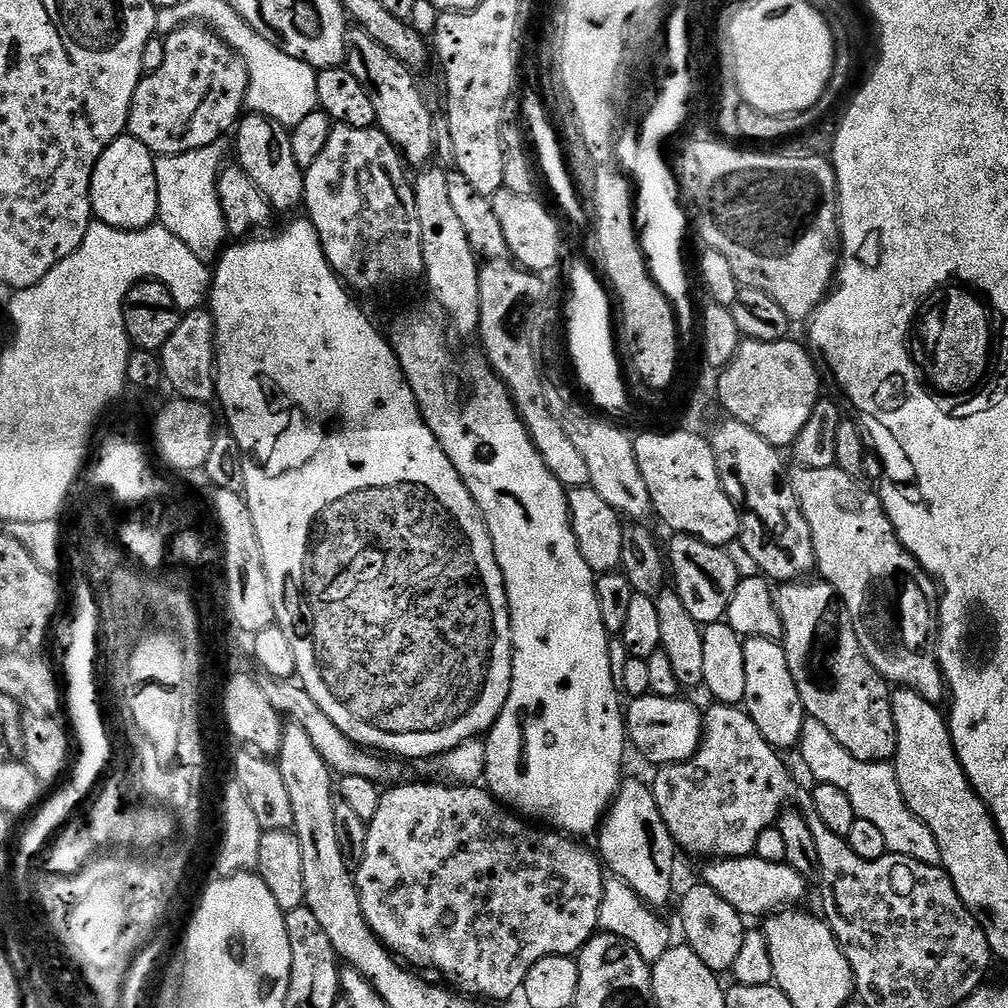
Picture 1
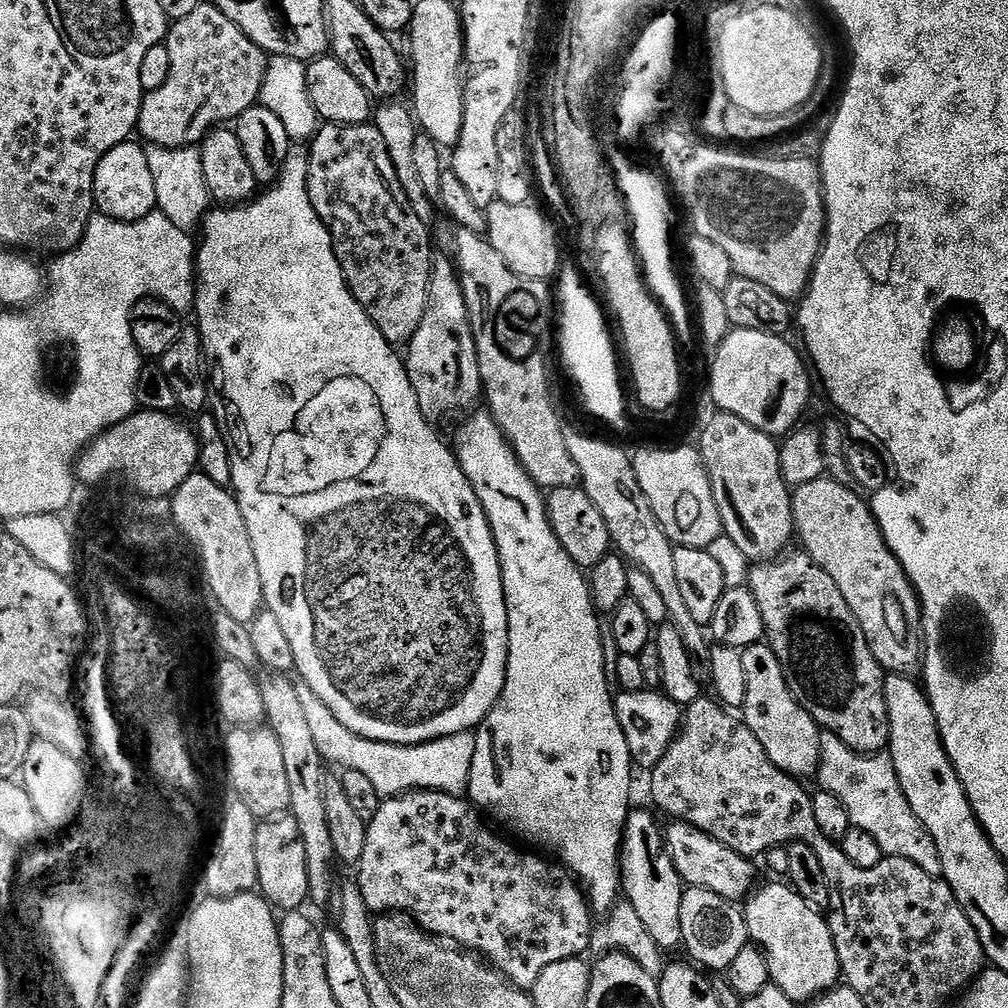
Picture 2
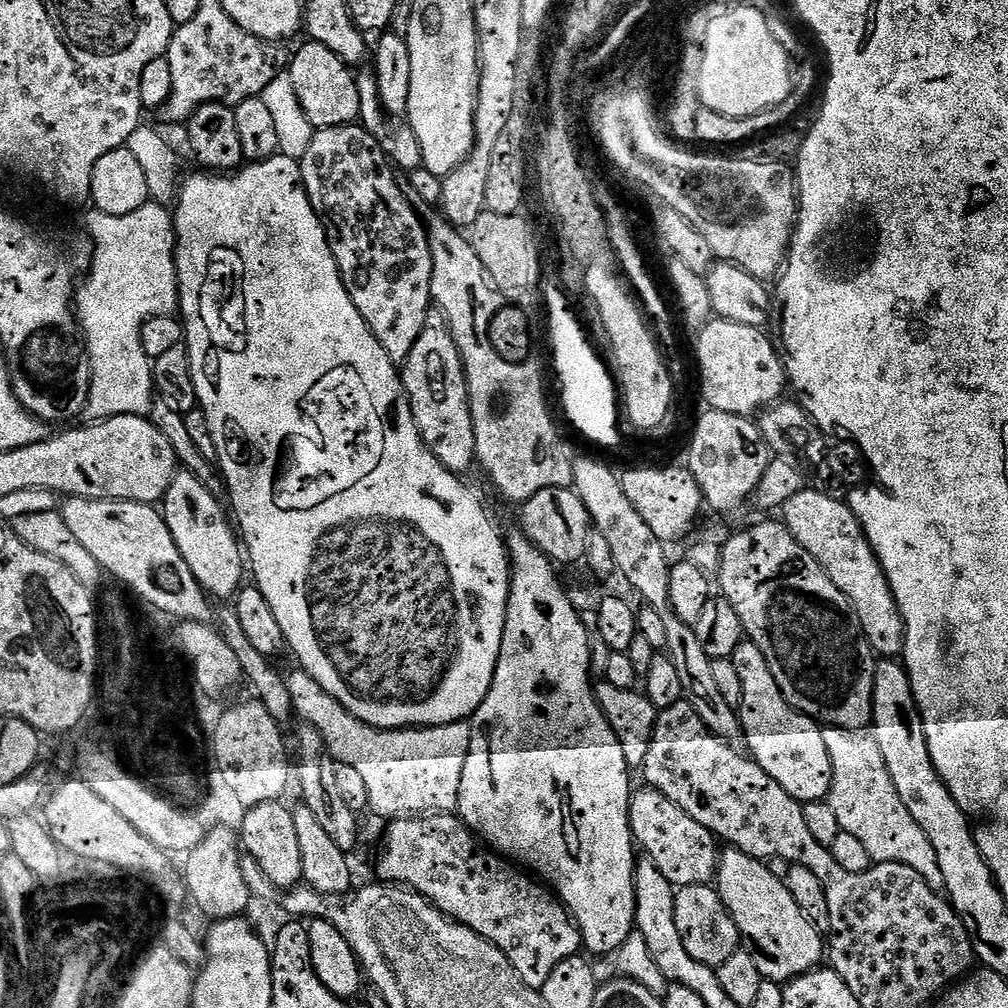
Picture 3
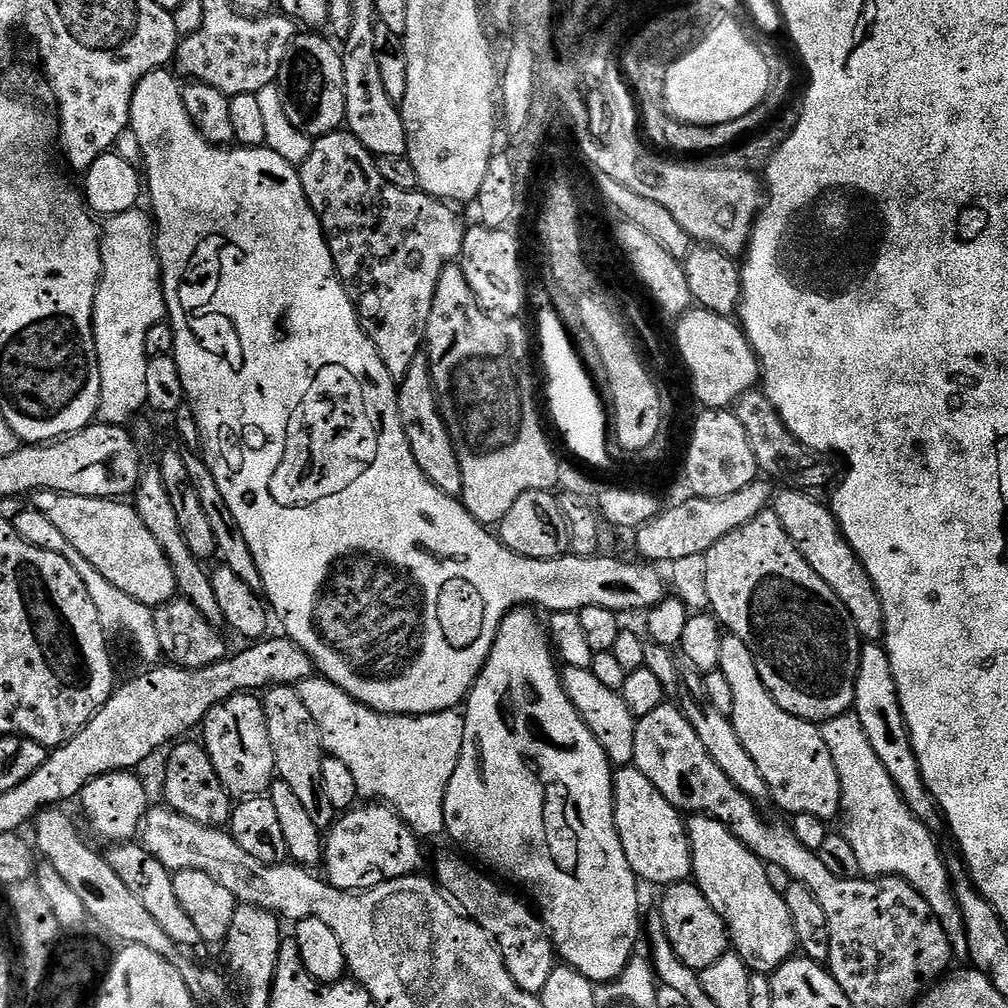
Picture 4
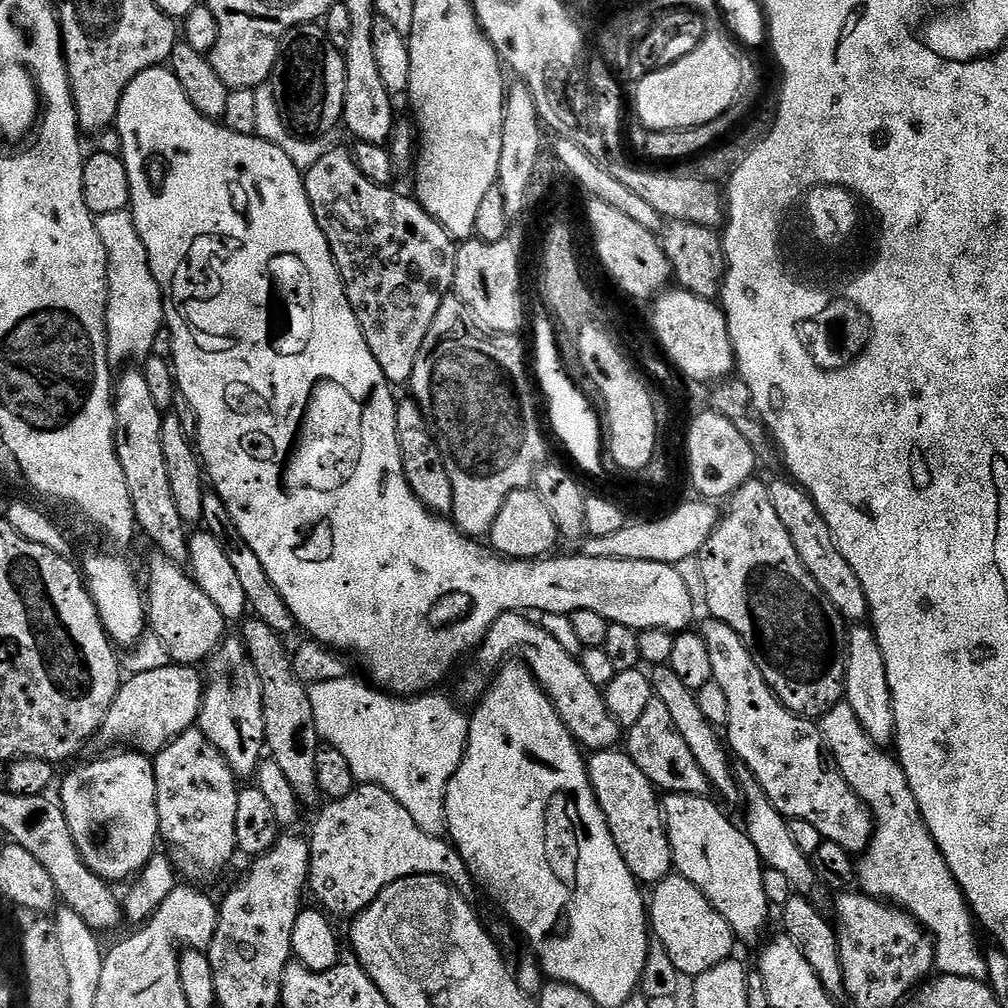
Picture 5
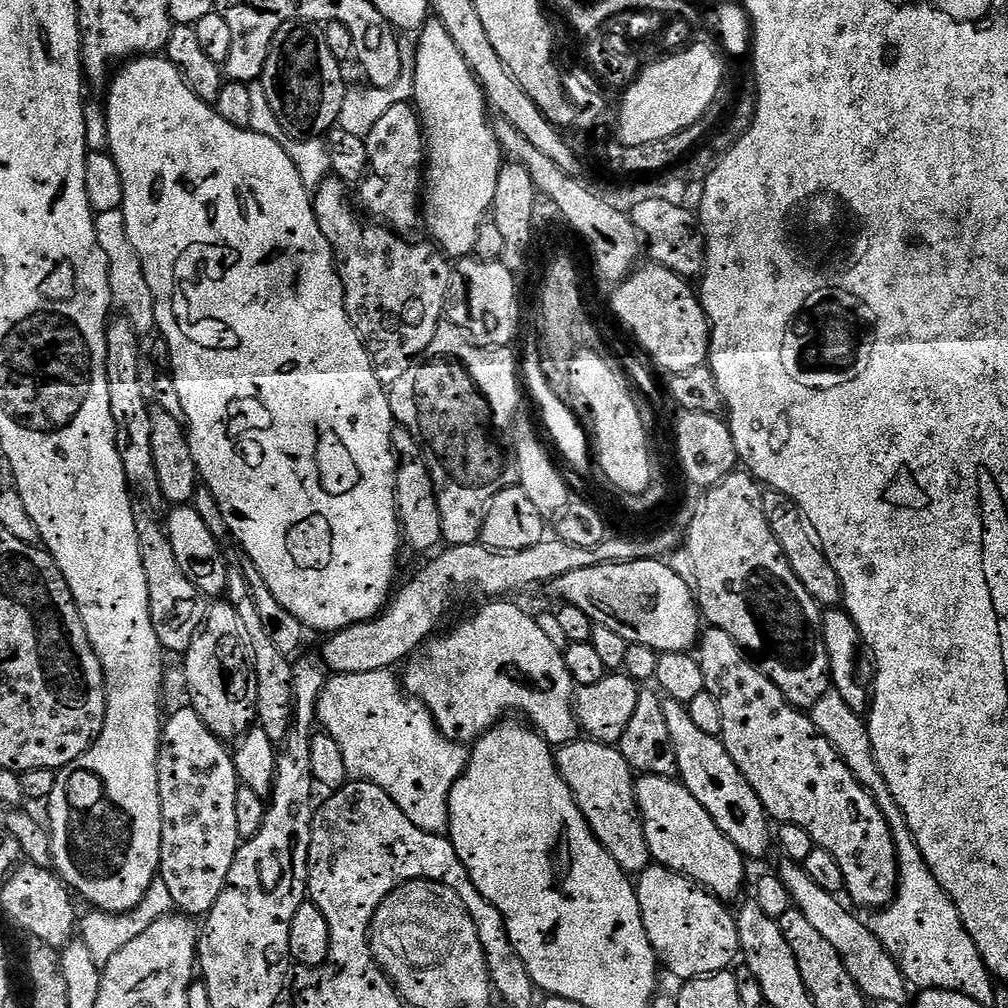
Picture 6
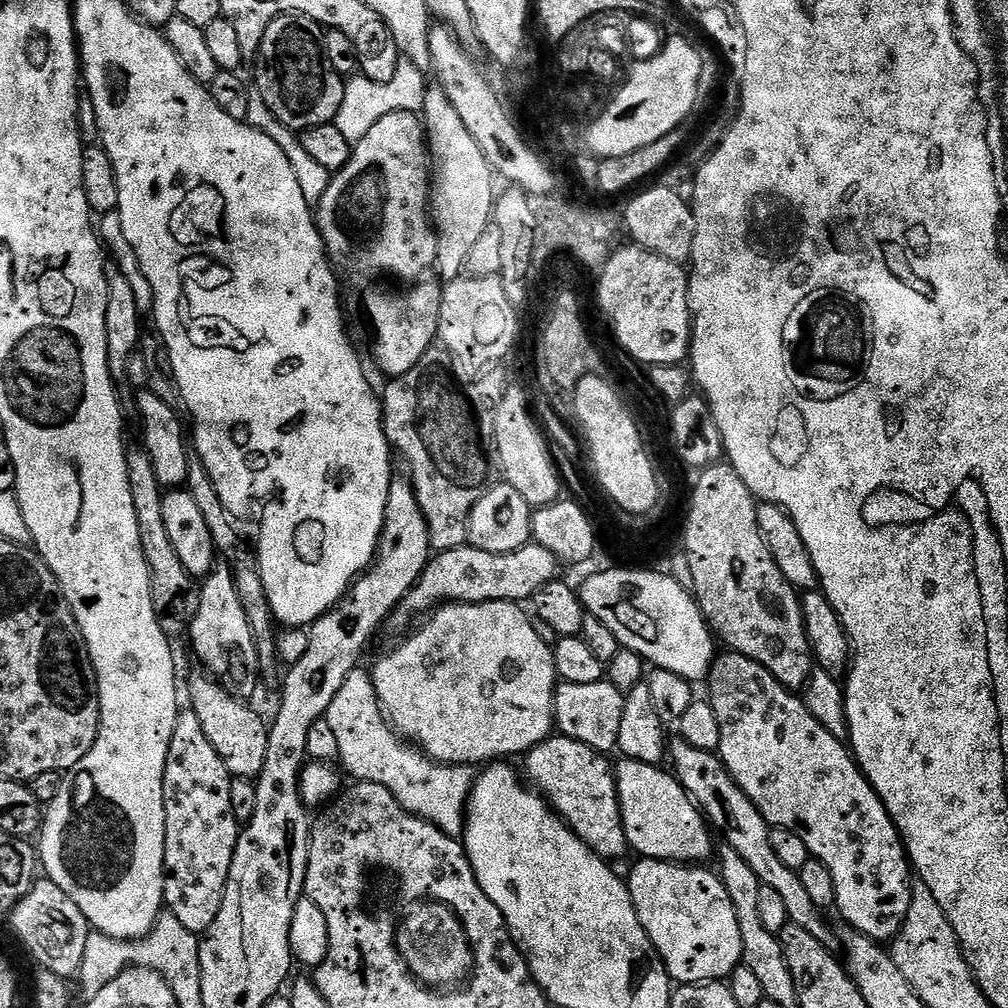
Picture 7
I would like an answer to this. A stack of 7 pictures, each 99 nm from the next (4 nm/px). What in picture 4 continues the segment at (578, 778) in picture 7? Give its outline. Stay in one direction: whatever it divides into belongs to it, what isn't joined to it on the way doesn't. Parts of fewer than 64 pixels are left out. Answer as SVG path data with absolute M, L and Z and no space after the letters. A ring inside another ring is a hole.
M620 766L615 769L612 777L614 786L614 804L616 829L618 838L622 838L622 848L626 850L626 860L630 862L630 870L636 876L637 881L648 884L664 884L671 886L674 884L683 884L692 876L692 846L688 840L688 825L680 809L674 807L646 778L646 774L639 772L635 766Z

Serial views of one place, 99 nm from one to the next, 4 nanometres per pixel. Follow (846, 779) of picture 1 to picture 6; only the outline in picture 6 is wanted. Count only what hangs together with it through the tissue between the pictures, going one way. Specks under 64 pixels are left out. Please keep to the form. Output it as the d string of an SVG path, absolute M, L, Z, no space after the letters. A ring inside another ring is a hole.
M830 690L814 702L810 710L814 726L827 738L830 746L846 762L850 774L876 800L882 810L886 822L892 828L892 837L896 843L896 861L900 867L900 883L896 885L896 899L879 913L870 927L874 935L882 942L882 946L894 958L894 962L902 970L905 981L916 990L937 988L961 992L974 998L982 1006L996 1003L994 977L984 964L982 954L978 954L978 946L974 946L974 938L964 928L962 918L958 914L958 906L946 894L946 890L934 878L930 866L926 866L926 858L922 858L922 850L918 850L918 842L912 836L910 826L894 800L874 758L872 734L868 730L865 717L861 713L850 710L842 694Z

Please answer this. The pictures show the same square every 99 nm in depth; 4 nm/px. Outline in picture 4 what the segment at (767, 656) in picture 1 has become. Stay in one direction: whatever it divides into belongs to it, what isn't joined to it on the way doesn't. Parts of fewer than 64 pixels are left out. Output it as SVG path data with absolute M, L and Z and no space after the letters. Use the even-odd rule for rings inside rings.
M724 635L718 671L726 674L730 691L734 693L734 710L730 713L734 730L750 758L754 758L754 766L758 766L771 799L776 799L777 806L792 816L814 814L825 822L832 822L835 816L837 819L841 815L838 770L834 770L834 758L819 727L811 720L786 714L786 710L774 702L758 674L756 656L742 638Z

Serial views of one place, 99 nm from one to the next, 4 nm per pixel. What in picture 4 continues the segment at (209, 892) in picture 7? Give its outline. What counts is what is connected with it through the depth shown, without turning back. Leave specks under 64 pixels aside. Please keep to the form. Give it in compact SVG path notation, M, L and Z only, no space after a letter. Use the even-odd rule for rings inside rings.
M200 742L184 743L177 743L171 749L173 752L168 756L168 765L164 768L163 803L173 812L182 814L199 824L227 825L234 807L234 800L222 786L222 782L214 770L214 762L210 762L208 749Z

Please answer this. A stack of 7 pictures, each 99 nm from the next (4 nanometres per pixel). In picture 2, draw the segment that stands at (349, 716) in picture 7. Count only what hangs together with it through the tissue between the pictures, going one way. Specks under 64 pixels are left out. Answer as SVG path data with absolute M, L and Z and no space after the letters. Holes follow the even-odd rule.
M301 683L298 698L302 701L314 746L318 746L321 760L329 765L337 764L340 770L358 770L358 774L363 774L374 785L380 797L402 796L406 792L445 792L451 796L464 796L467 793L470 766L474 762L475 731L450 734L425 744L378 742L354 734L354 730L346 730L346 726L342 726L342 722L330 714L326 702L322 702L322 698L318 698L310 686Z

